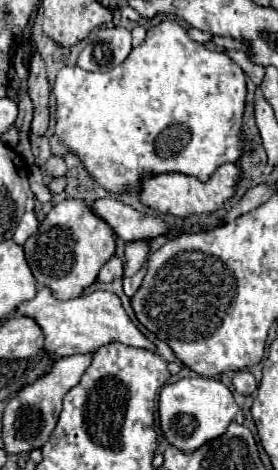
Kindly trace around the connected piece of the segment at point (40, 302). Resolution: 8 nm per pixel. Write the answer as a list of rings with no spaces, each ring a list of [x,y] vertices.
[[[43,287],[31,301],[19,305],[17,313],[33,317],[39,327],[45,331],[45,349],[57,357],[77,355],[77,353],[95,353],[99,347],[119,341],[131,347],[143,347],[155,351],[155,345],[135,327],[127,311],[121,305],[121,299],[109,291],[95,291],[91,295],[81,295],[69,301],[59,301],[49,295],[49,289]]]

